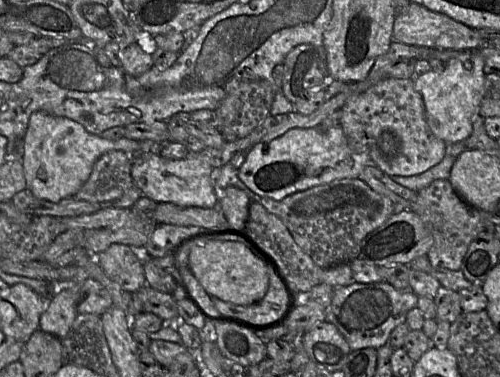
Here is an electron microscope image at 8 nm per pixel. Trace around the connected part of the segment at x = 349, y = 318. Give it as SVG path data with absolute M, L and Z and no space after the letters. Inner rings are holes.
M385 281L353 282L334 288L331 304L325 310L325 320L336 326L351 351L378 349L388 343L393 329L405 322L407 313L417 306L417 300L418 296L413 291L398 290Z

